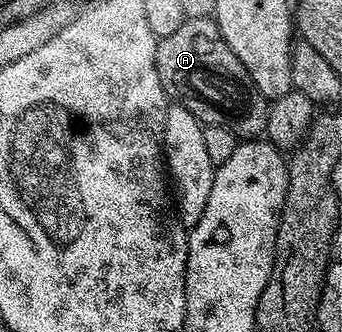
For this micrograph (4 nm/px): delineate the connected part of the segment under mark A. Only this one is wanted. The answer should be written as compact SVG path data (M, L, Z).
M213 17L192 19L187 18L172 32L172 36L161 39L156 48L156 72L160 76L162 86L167 95L177 105L192 112L199 122L208 126L228 128L240 140L254 140L266 129L266 121L270 115L270 102L253 84L244 64L228 48L220 28L214 23Z

